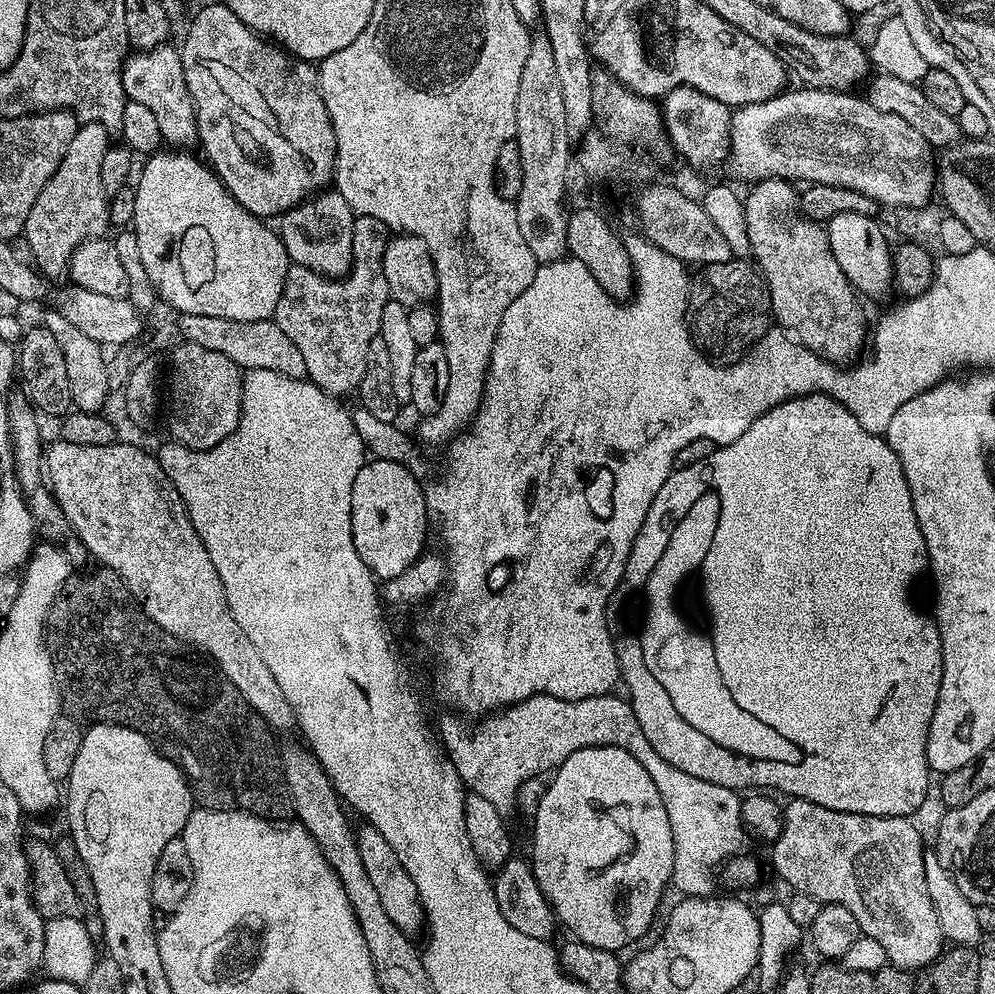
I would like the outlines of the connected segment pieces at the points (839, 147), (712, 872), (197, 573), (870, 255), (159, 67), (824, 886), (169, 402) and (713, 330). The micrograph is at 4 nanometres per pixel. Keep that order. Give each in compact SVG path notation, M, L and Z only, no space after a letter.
M796 86L793 92L785 90L766 102L754 102L735 109L732 114L732 147L726 161L727 171L732 171L734 175L748 180L747 182L773 179L787 180L789 182L804 180L803 182L808 184L846 186L850 190L858 190L862 194L866 194L870 199L875 200L877 205L892 204L893 209L925 207L931 201L928 199L934 196L934 152L928 141L922 138L922 134L918 134L918 130L914 130L914 126L906 126L906 122L902 122L902 118L898 118L896 114L886 114L882 110L875 108L863 95L851 96L852 94L848 90L832 91L828 88Z
M616 695L581 700L553 700L531 696L522 702L505 707L499 714L489 715L473 723L476 724L473 728L467 724L467 719L456 714L448 714L452 716L446 717L440 728L438 724L438 735L465 789L474 796L487 796L488 800L497 806L507 804L510 810L516 808L515 796L518 794L518 786L522 786L526 778L551 773L559 768L562 762L566 762L566 758L574 754L574 750L594 746L618 746L634 754L634 758L642 762L646 774L654 778L654 786L658 786L658 794L662 794L662 806L666 806L666 818L670 818L670 830L674 838L671 887L677 888L681 897L711 896L717 891L716 880L718 884L718 873L722 865L741 851L740 843L746 840L746 829L740 813L741 797L737 789L718 786L714 782L702 782L702 778L694 778L694 774L686 774L686 770L678 770L678 766L670 766L670 762L666 762L666 758L662 758L662 754L658 754L658 750L650 746L650 738L642 734L642 726L638 726L638 718L631 703L623 695Z
M57 439L55 443L52 445L49 443L44 453L46 483L52 490L52 497L56 499L58 506L62 510L67 527L71 531L72 528L76 531L75 539L84 545L85 553L91 559L93 556L96 562L99 562L103 567L115 570L122 578L124 585L131 590L133 598L140 604L143 612L158 626L162 626L162 630L174 634L177 638L183 640L185 644L195 646L201 653L211 657L222 675L239 690L242 698L246 698L248 705L268 723L269 728L279 730L279 728L293 727L294 713L290 702L286 702L286 694L282 694L282 686L278 686L278 682L274 682L274 674L270 674L270 666L266 666L266 662L262 662L262 654L258 650L258 646L254 646L254 642L250 642L250 638L246 638L242 626L238 626L238 622L232 613L232 607L226 602L226 590L224 589L222 578L218 578L218 570L214 570L214 562L210 562L210 554L206 550L206 546L202 546L202 538L198 538L198 534L188 517L186 506L182 502L178 490L172 485L170 478L162 470L159 459L153 453L151 456L150 453L143 452L136 444L117 442L115 444L107 444L106 446L74 446L74 442L66 442L62 439Z
M838 214L838 218L829 220L826 224L830 250L834 250L834 259L838 266L842 266L842 274L846 274L852 287L865 297L884 296L893 291L893 249L888 246L888 240L876 222L873 217L862 214Z
M171 43L160 44L157 48L136 50L125 59L121 70L122 86L129 100L142 102L158 118L158 130L162 130L165 145L184 150L188 144L196 144L199 137L196 107L190 90L186 86L186 74L182 66L180 48Z
M809 800L787 801L784 808L784 829L771 845L772 864L776 872L789 884L791 891L812 895L821 904L841 904L858 918L861 933L882 946L888 955L888 963L917 970L927 969L940 953L945 951L946 941L942 926L938 926L938 914L934 914L934 902L926 890L924 853L926 845L920 841L920 832L906 816L867 816L838 810L826 810Z
M180 342L171 349L172 369L166 372L166 412L168 408L168 428L172 431L171 439L177 444L185 444L190 450L198 450L205 452L214 446L218 446L218 442L222 442L233 432L240 421L240 411L242 410L242 386L244 385L244 372L234 362L230 362L230 358L226 358L226 354L222 354L218 350L206 350L203 346Z
M748 258L706 264L697 272L688 286L688 332L692 343L713 362L739 361L773 327L768 283Z

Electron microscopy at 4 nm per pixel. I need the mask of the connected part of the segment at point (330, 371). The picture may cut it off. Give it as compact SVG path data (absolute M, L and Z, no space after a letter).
M356 216L352 271L348 275L329 278L310 274L306 266L288 265L282 298L278 298L274 319L286 338L290 338L290 342L294 342L302 353L308 371L307 379L330 396L344 398L347 392L355 393L362 382L362 374L366 374L366 354L370 350L370 342L374 342L374 338L380 334L382 310L386 310L386 302L390 299L386 274L382 270L382 258L389 239L390 230L378 218Z

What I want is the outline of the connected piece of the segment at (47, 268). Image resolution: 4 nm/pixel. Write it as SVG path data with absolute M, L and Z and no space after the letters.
M81 123L74 134L74 142L70 142L70 150L66 150L66 158L62 158L58 170L54 170L50 182L42 186L38 202L34 202L34 207L30 209L22 240L28 243L33 256L31 259L45 277L63 277L76 247L83 240L103 237L107 233L104 231L109 231L110 196L102 186L102 158L106 158L109 150L108 140L110 133L102 125Z

